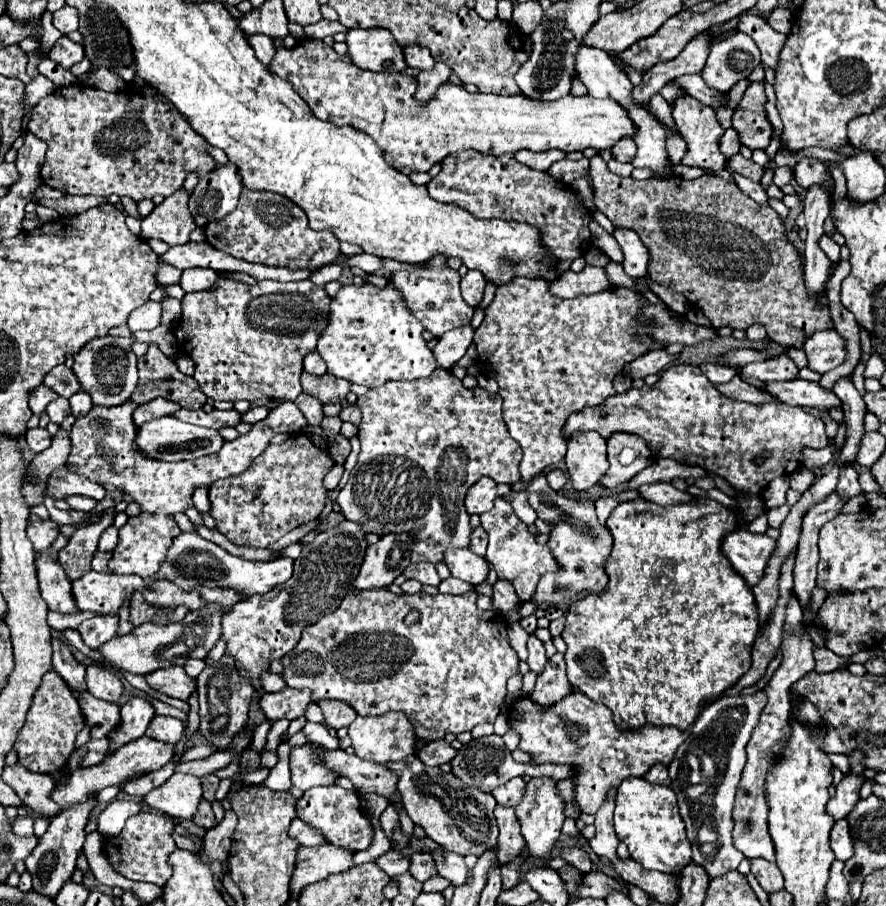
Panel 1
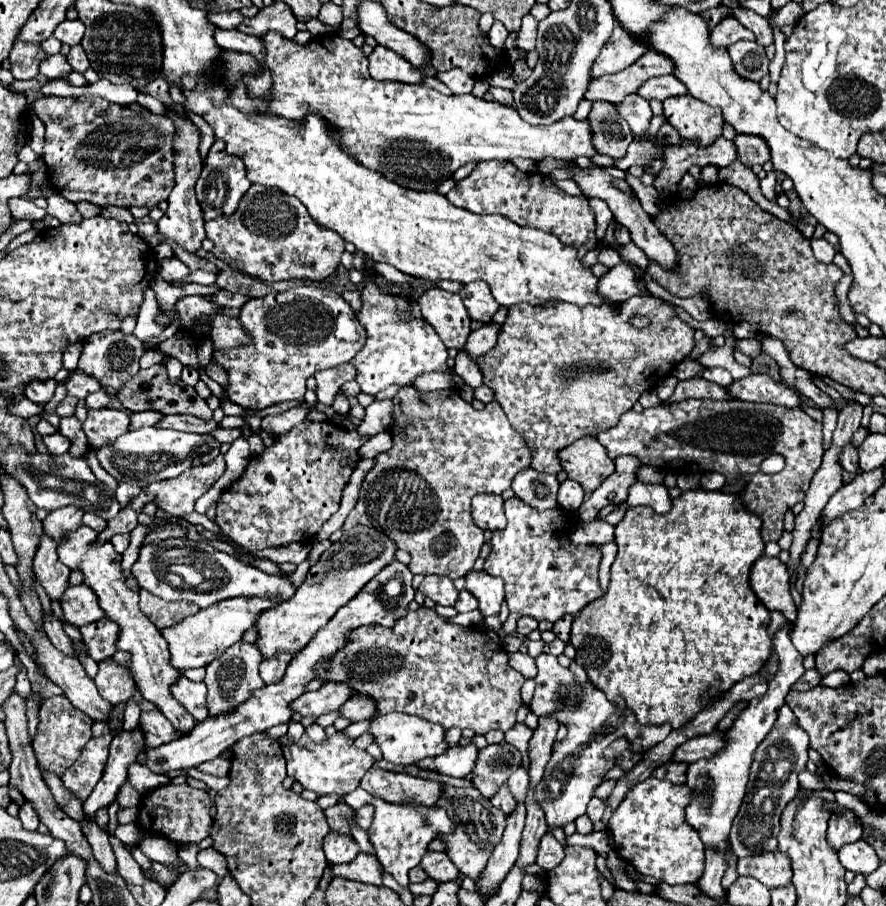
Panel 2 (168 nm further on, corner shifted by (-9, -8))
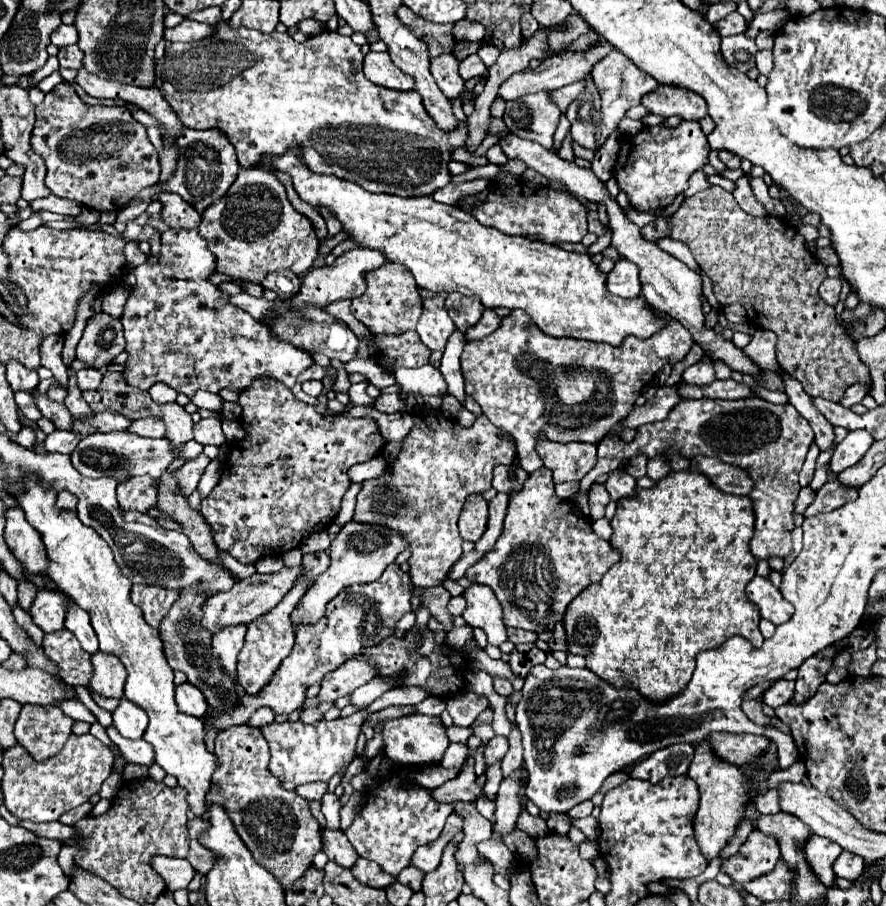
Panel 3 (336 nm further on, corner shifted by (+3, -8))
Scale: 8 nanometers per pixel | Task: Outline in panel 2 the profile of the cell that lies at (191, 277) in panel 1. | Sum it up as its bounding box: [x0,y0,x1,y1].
[212,290,250,308]

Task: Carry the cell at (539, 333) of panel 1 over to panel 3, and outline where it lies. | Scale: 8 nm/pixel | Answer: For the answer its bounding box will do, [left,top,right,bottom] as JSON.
[462,308,694,472]

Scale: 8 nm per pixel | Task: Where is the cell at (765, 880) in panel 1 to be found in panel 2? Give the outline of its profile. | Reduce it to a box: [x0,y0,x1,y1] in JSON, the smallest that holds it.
[738,852,792,888]

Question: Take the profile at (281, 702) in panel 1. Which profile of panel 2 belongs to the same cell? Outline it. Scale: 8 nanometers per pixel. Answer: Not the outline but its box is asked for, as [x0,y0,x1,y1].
[292,682,354,718]

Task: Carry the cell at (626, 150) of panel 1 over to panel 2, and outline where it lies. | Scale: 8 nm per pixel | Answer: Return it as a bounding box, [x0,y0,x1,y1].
[586,102,634,160]

